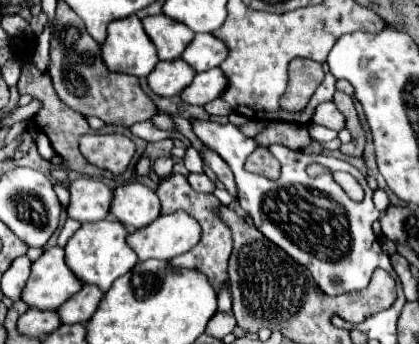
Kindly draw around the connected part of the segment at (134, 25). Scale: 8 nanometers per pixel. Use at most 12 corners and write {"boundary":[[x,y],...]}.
{"boundary":[[136,16],[110,22],[110,72],[146,78],[156,48]]}

